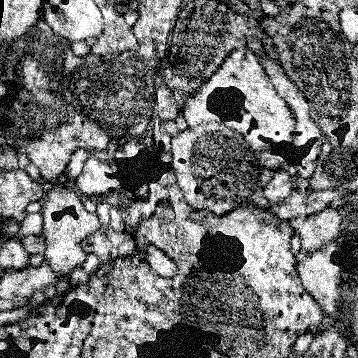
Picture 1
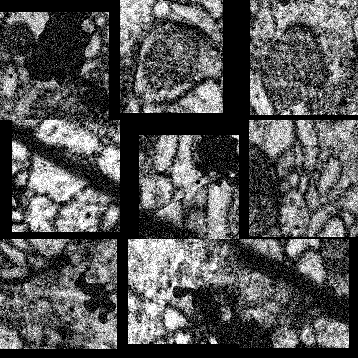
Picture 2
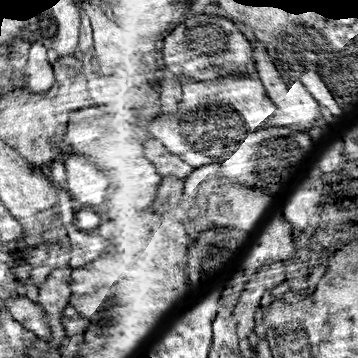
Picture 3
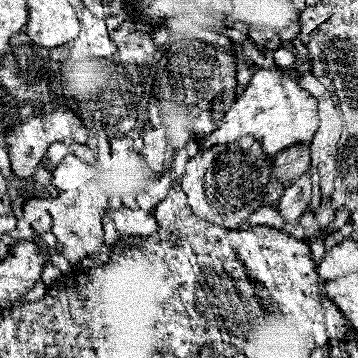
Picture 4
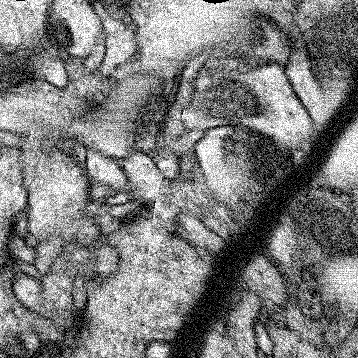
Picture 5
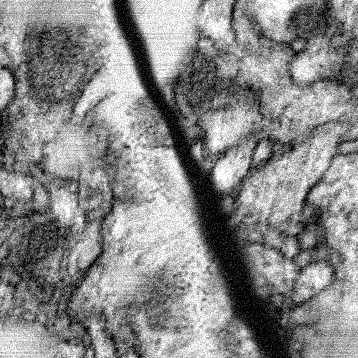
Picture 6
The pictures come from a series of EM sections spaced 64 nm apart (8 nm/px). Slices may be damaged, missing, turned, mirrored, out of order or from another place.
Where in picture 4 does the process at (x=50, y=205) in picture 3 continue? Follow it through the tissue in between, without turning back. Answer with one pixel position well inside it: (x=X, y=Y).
(x=78, y=201)

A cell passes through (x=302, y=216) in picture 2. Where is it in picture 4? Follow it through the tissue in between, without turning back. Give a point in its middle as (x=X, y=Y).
(x=297, y=199)

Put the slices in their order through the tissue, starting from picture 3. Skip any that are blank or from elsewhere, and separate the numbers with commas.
3, 6, 5, 2, 1, 4

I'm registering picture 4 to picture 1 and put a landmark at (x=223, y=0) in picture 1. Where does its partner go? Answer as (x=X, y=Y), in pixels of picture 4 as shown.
(x=217, y=42)

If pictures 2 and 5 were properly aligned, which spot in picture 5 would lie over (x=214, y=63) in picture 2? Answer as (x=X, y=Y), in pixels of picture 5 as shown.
(x=282, y=50)

